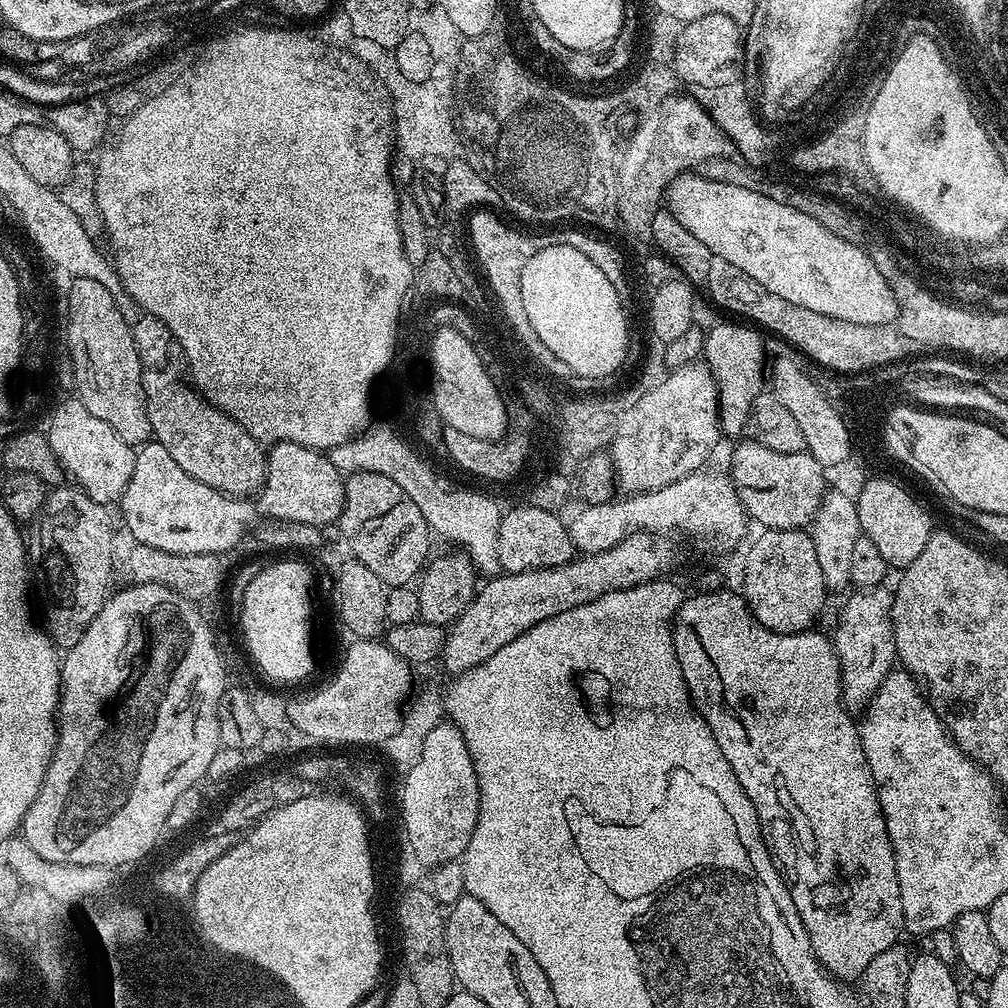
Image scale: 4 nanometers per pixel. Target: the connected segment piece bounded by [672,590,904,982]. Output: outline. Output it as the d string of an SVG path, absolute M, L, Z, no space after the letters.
M731 590L723 592L696 592L689 595L676 611L676 619L672 621L672 641L678 654L678 666L682 666L682 678L688 687L692 705L702 714L706 726L710 726L714 742L718 742L722 754L726 754L726 762L730 762L730 770L734 770L734 778L742 786L746 798L754 806L760 819L760 829L764 832L764 840L772 853L785 881L790 885L797 914L806 926L806 934L810 938L810 946L814 950L816 960L829 976L841 981L859 981L863 977L866 966L882 950L888 950L902 936L902 894L898 890L898 870L894 862L894 850L886 830L886 822L882 814L882 806L878 802L878 794L874 786L874 778L870 774L870 766L866 766L866 754L862 750L860 729L857 721L852 721L853 713L844 707L840 699L840 663L835 643L828 640L817 630L807 632L775 632L754 618L744 601L743 595L736 596Z

